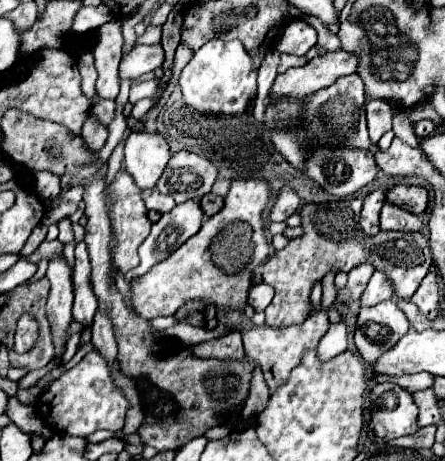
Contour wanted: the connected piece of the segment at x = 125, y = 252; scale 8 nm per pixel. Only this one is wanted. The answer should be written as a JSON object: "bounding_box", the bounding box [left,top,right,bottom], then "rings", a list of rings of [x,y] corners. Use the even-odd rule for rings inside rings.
{"bounding_box":[108,169,150,271],"rings":[[[120,169],[112,181],[112,185],[108,187],[108,195],[110,195],[110,205],[112,205],[112,229],[114,229],[114,237],[116,237],[116,247],[112,251],[114,255],[114,265],[118,271],[130,271],[132,267],[138,265],[138,247],[142,245],[142,241],[148,237],[150,233],[150,219],[148,219],[148,209],[142,201],[142,191],[136,187],[136,183],[132,181],[132,177]]]}

